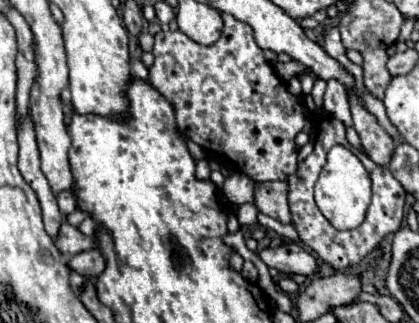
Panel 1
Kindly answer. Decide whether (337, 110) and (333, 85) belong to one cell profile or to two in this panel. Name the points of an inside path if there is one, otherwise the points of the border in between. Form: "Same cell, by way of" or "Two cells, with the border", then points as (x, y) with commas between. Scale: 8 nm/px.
Same cell, by way of (340, 106)

